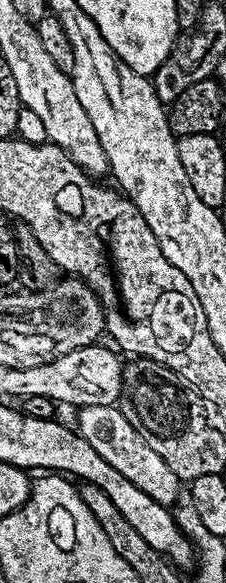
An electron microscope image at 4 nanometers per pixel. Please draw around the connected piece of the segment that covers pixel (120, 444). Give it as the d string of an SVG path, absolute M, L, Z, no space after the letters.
M109 404L108 406L88 406L77 409L78 431L82 437L95 450L104 462L112 466L114 470L119 470L128 481L134 486L143 490L153 501L160 502L167 506L174 506L178 502L180 495L180 481L176 474L160 458L147 442L138 434L138 430L128 422L128 418L122 413L121 407Z

